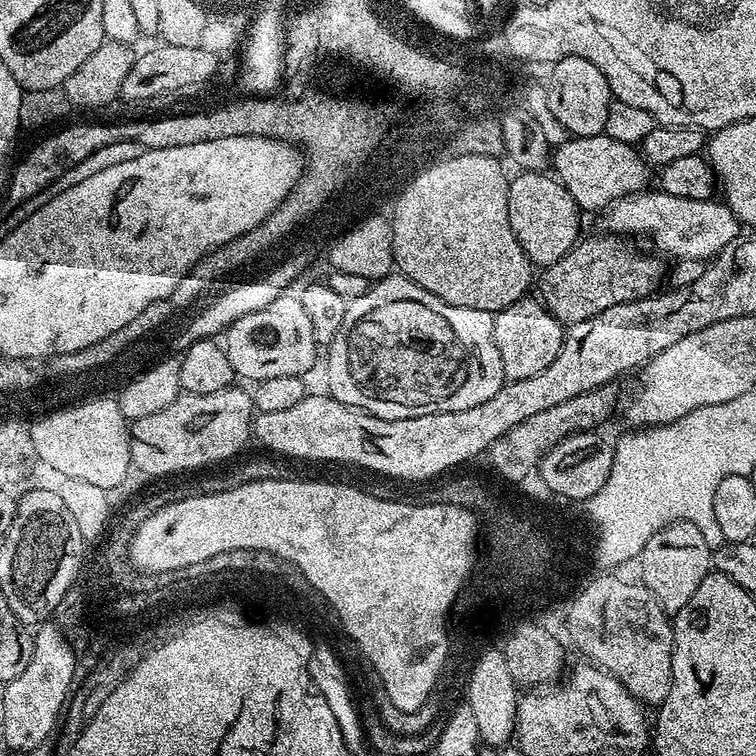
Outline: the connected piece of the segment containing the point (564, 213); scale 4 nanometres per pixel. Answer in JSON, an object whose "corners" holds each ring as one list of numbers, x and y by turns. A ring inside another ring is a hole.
{"corners":[[521,171,508,181,508,213,510,226,533,265,547,270,562,258,581,239,580,216,582,210,570,198,564,185,555,175,544,172],[541,264,541,265,540,265]]}

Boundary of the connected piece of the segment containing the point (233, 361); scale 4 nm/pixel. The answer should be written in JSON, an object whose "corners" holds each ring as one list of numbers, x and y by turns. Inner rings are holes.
{"corners":[[283,294,277,297,276,300,270,302,265,309,260,309,256,313,246,314,244,317,238,318,234,321,225,331,222,333,222,343,224,345,224,352,230,358,230,366,232,367,233,373,237,377,240,376,247,382,255,382,257,380,265,380,266,378,286,378,287,376,304,376,308,374,308,371,312,368,312,363,316,360,316,351,318,351,318,345,314,338,314,329,310,327,310,321,306,314,306,310,302,310,302,302,295,295]]}

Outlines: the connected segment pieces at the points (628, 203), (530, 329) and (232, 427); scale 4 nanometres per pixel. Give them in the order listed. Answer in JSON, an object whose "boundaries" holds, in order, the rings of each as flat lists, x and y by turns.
{"boundaries":[[[659,190,637,192,635,196,616,201,603,213,602,219,609,233,625,238,645,236,652,240,657,253,673,256,672,260,676,262,682,259,711,261,727,244,735,244,742,232,740,221,728,209,727,203,716,198,678,198]],[[525,298,514,302,495,313,495,318,492,337,498,346,498,354,502,354,502,370,508,380,521,380,542,374,542,370,546,370,546,366,558,358,564,345,566,328,549,314,539,299]],[[239,386,218,394,181,394,166,410,146,414,130,424,130,454,135,471,148,476,172,476,175,472,195,473,239,457,252,436,254,409,252,393]]]}

